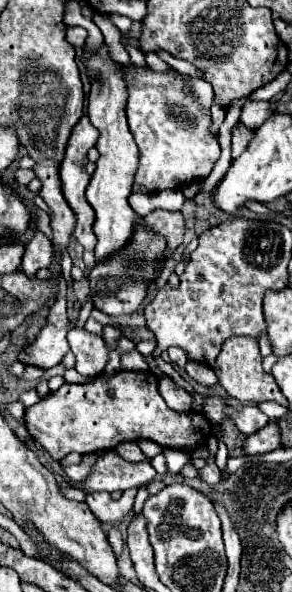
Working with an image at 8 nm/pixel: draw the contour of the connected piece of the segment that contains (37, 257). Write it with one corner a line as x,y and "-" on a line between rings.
33,231
33,237
25,247
21,269
29,277
35,277
37,269
47,267
51,263
51,257
53,257
53,245
51,245
49,237
45,237
41,231

